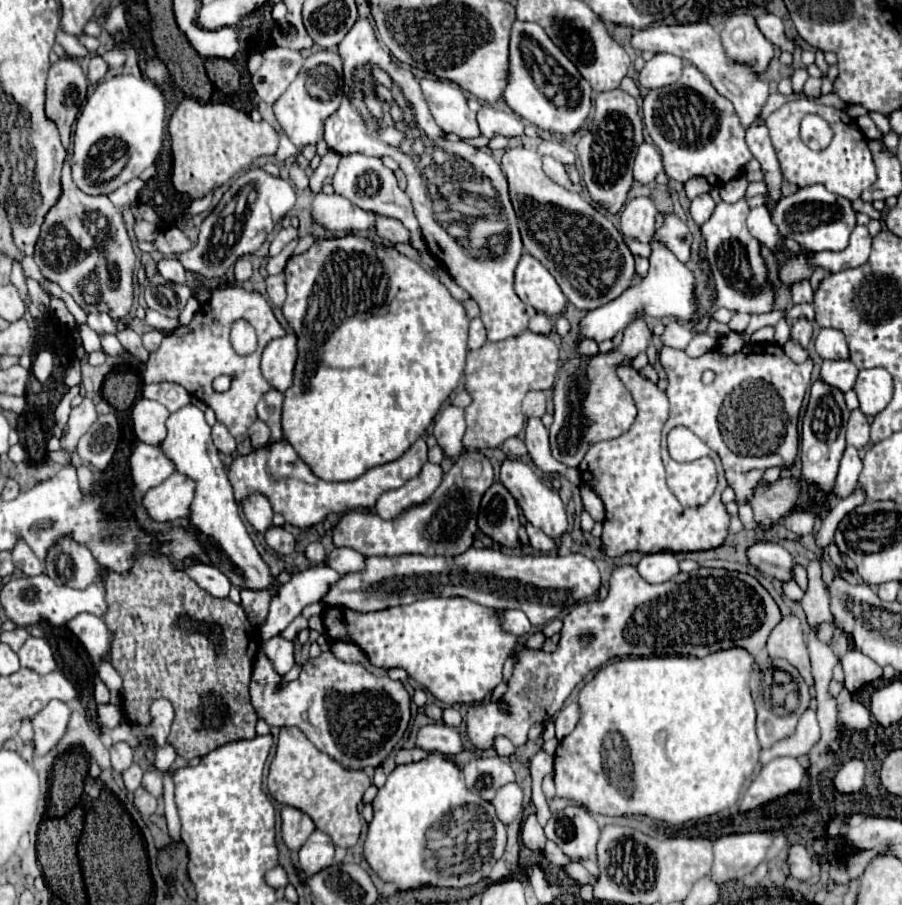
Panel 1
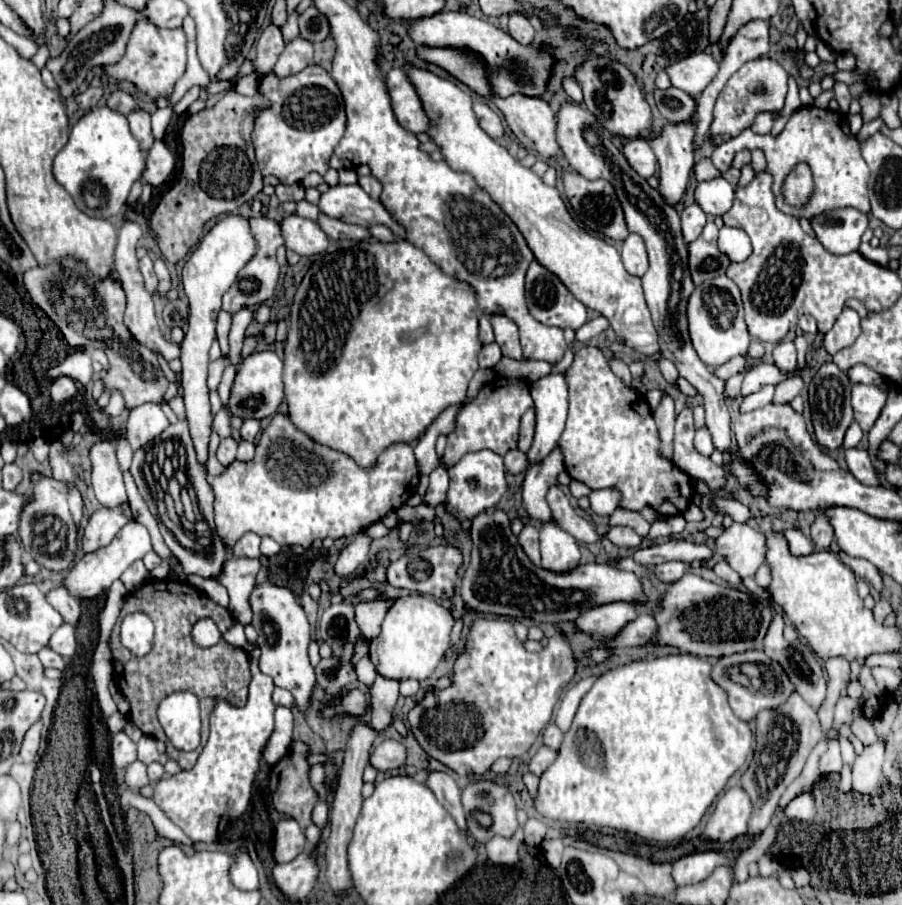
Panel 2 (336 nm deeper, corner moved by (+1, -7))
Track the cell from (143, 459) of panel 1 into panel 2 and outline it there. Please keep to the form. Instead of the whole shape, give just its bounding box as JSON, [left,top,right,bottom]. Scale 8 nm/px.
[82,507,126,553]

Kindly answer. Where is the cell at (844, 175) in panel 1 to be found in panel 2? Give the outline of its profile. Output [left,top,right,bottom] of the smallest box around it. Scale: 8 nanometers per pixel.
[712,107,870,219]

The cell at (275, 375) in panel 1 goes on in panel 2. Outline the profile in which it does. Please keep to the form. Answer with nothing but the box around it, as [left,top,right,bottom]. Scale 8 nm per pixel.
[228,351,284,419]

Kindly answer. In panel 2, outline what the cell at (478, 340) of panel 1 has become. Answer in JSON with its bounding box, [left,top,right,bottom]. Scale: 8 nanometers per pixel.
[480,343,502,369]

